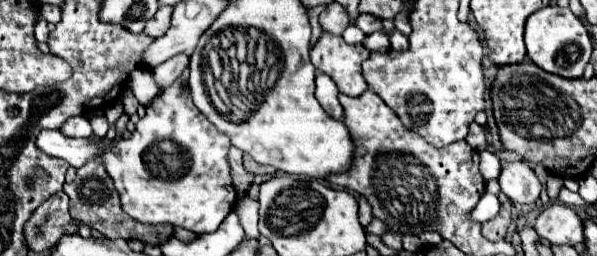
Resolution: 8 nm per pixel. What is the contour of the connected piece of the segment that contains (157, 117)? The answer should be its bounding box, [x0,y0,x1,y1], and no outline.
[36,67,236,234]

